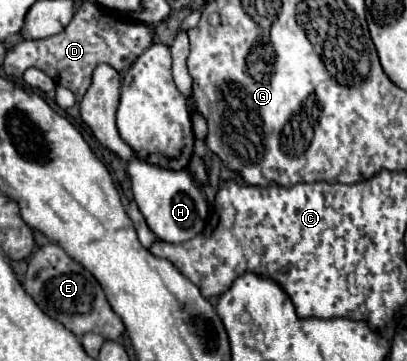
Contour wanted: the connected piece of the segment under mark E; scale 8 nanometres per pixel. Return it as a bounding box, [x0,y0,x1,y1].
[23,243,125,341]

